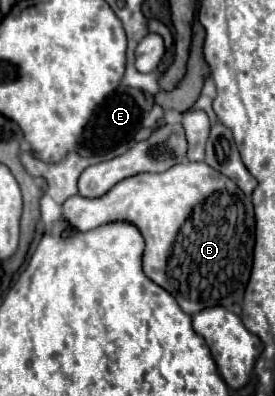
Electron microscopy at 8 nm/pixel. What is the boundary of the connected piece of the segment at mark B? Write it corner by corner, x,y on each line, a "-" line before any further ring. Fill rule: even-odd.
181,163
173,165
163,173
139,173
119,181
103,197
87,199
81,195
69,197
63,203
63,217
79,231
95,229
103,223
117,219
127,219
139,227
145,237
143,271
145,275
169,291
181,309
189,315
199,313
205,307
231,307
243,301
243,291
251,273
251,249
253,249
253,205
251,199
219,171
211,169
207,163

